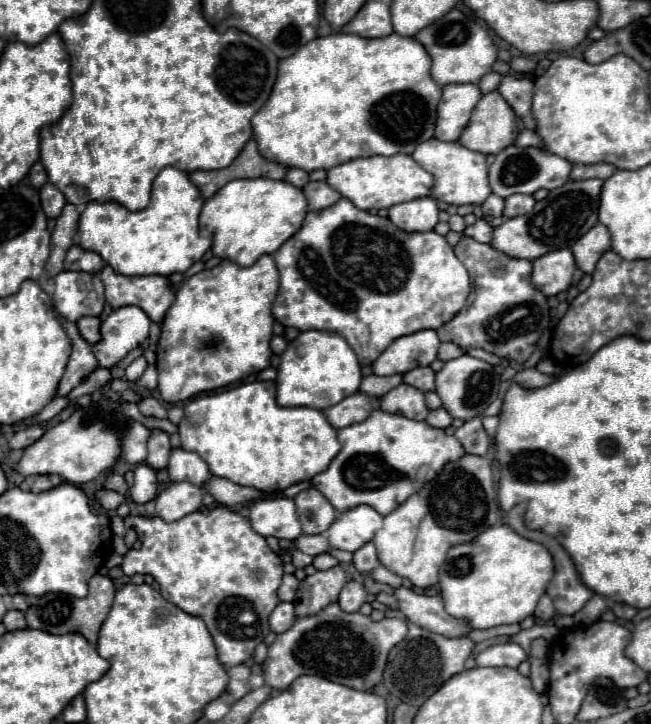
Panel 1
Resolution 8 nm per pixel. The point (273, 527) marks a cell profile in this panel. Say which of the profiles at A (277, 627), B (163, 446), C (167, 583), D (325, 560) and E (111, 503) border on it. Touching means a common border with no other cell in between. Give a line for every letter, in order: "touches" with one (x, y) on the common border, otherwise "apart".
A: apart
B: apart
C: touches (252, 527)
D: apart
E: apart

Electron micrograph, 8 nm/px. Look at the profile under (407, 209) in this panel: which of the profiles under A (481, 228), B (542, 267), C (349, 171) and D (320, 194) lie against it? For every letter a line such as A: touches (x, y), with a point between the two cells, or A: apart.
A: apart
B: apart
C: touches (409, 200)
D: apart

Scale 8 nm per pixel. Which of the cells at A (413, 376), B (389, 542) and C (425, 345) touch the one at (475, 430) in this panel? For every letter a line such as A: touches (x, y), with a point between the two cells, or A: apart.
A: apart
B: touches (480, 455)
C: apart

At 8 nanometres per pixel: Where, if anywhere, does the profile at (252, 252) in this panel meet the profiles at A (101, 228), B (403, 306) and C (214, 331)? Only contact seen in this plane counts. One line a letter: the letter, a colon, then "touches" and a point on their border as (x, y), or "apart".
A: touches (199, 216)
B: touches (292, 235)
C: touches (246, 265)

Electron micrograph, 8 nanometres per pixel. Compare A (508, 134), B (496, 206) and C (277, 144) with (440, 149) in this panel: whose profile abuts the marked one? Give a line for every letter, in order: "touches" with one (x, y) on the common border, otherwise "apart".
A: touches (471, 149)
B: touches (485, 198)
C: touches (419, 144)

